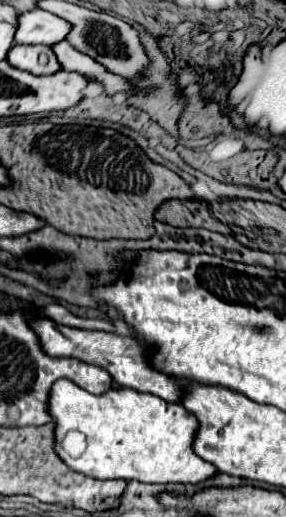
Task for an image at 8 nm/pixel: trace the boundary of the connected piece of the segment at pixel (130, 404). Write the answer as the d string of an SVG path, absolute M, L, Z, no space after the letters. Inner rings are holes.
M61 378L53 384L49 412L57 422L57 454L69 468L91 478L139 480L145 484L199 484L217 474L213 464L193 452L199 420L181 404L171 404L159 396L131 388L113 388L103 396L93 396L71 380ZM69 430L79 430L87 436L87 450L79 458L71 458L59 444Z

